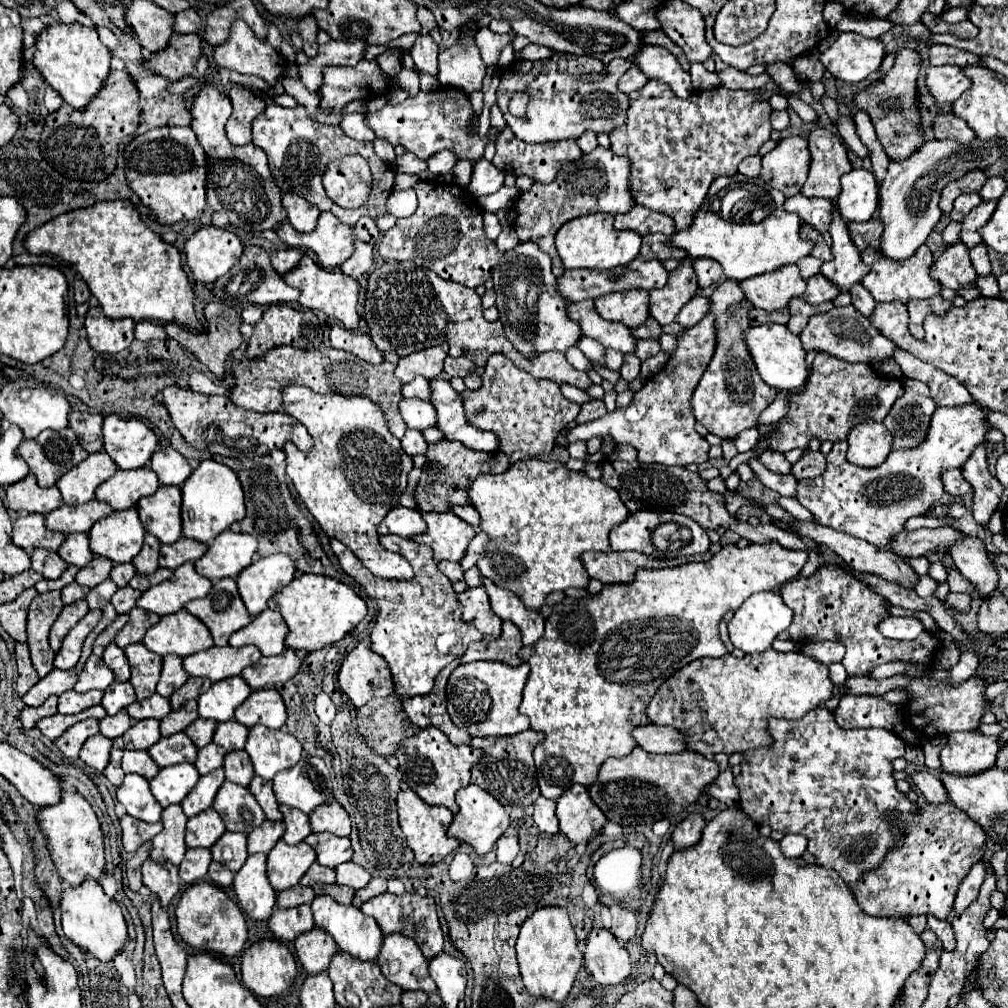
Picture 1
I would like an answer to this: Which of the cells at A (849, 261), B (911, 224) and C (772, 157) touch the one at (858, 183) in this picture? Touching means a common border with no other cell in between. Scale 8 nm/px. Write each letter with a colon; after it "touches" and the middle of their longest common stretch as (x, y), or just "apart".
A: touches (840, 215)
B: touches (877, 193)
C: apart

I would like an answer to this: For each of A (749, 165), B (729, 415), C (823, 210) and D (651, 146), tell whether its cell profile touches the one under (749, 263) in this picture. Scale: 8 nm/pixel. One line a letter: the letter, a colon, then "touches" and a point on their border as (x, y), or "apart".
A: touches (747, 177)
B: touches (734, 278)
C: touches (791, 212)
D: touches (704, 199)

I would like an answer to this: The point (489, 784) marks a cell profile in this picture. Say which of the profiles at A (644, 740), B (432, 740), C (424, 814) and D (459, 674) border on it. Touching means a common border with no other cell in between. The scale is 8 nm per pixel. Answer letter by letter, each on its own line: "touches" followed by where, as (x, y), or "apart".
A: apart
B: touches (477, 760)
C: apart
D: touches (501, 735)

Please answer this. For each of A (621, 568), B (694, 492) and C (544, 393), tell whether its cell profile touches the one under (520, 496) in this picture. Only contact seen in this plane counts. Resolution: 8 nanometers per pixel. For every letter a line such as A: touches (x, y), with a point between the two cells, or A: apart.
A: touches (581, 560)
B: touches (617, 493)
C: touches (524, 458)

